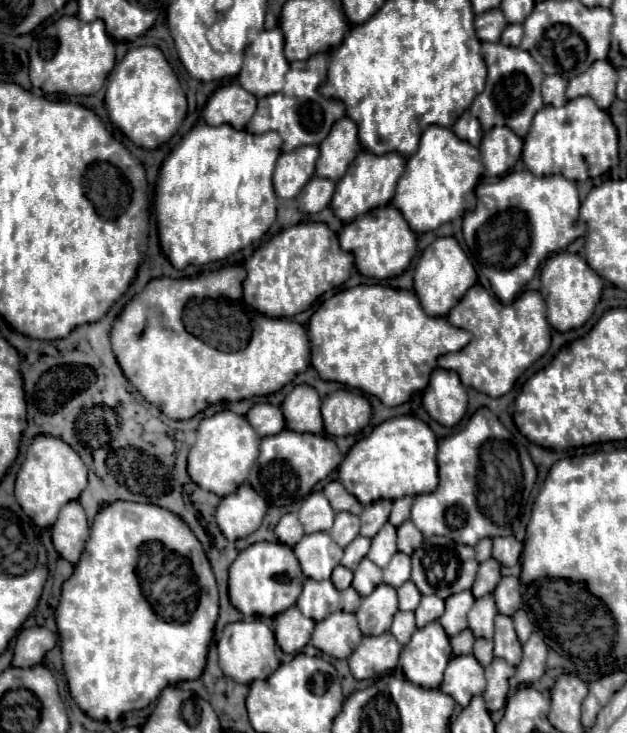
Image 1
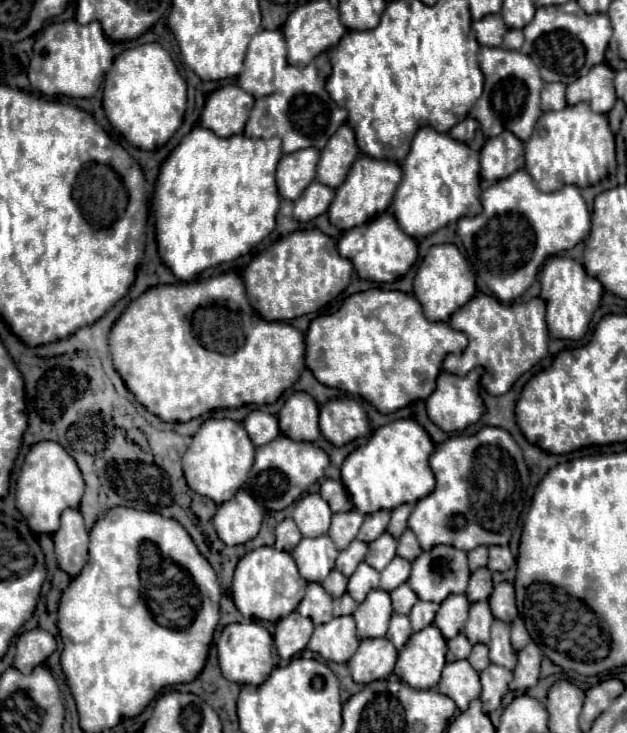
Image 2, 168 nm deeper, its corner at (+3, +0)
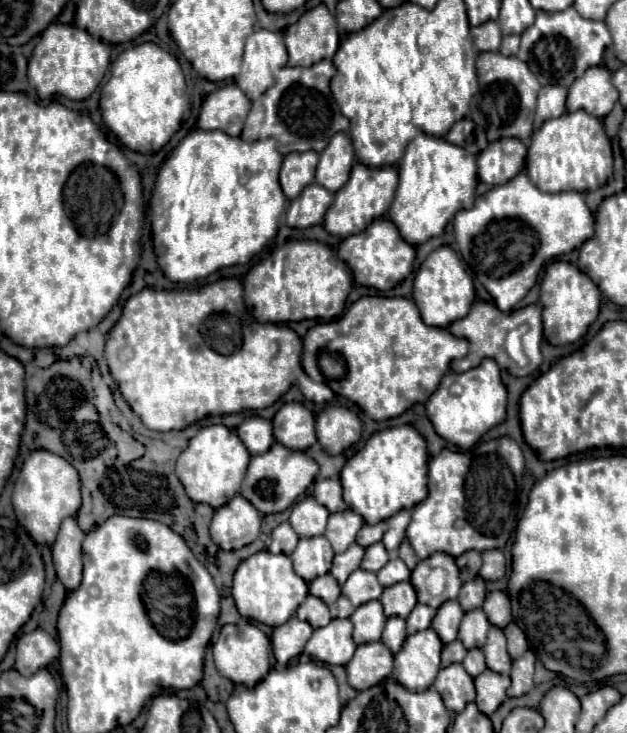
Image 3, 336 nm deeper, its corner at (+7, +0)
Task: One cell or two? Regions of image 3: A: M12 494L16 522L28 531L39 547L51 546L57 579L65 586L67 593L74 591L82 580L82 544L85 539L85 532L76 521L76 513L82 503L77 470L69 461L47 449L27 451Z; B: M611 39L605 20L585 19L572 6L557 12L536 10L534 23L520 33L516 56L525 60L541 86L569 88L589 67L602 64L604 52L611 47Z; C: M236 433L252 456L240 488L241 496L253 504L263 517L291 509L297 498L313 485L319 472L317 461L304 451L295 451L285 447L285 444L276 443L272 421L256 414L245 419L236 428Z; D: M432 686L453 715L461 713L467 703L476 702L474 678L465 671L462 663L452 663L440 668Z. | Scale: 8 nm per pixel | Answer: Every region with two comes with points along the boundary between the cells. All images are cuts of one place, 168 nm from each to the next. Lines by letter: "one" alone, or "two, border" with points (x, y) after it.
A: two, border (75, 516), (67, 515), (60, 522), (51, 546)
B: one
C: two, border (274, 441), (265, 451), (252, 456)
D: one

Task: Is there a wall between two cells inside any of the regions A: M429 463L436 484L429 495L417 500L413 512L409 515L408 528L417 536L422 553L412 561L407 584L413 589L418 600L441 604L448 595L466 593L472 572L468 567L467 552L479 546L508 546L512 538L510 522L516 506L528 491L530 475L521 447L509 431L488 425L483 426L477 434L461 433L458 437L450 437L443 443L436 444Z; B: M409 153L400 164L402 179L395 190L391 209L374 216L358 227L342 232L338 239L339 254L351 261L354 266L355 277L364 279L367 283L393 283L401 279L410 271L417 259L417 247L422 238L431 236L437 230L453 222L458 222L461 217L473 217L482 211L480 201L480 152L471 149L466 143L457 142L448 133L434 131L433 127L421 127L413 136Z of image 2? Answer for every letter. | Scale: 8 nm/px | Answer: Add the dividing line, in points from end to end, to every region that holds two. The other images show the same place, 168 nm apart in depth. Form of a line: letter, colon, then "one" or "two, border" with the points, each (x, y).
A: two, border (422, 551), (428, 550), (435, 544), (449, 544), (466, 552)
B: two, border (391, 209), (399, 226), (418, 241)

